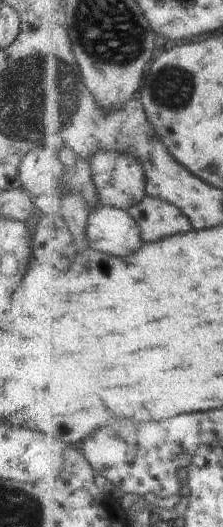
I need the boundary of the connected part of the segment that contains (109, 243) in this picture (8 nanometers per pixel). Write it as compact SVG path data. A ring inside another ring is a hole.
M94 205L87 222L89 248L104 254L127 255L143 244L138 223L129 211L110 205Z

